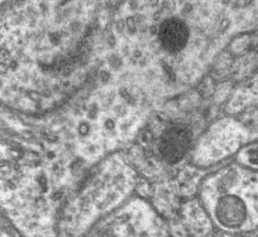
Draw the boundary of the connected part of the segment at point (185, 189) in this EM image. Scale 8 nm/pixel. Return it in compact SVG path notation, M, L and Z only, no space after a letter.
M231 156L210 167L200 168L188 163L176 171L174 177L178 184L180 198L186 200L196 197L199 192L200 184L205 177L216 173L233 162L235 162L234 156Z

